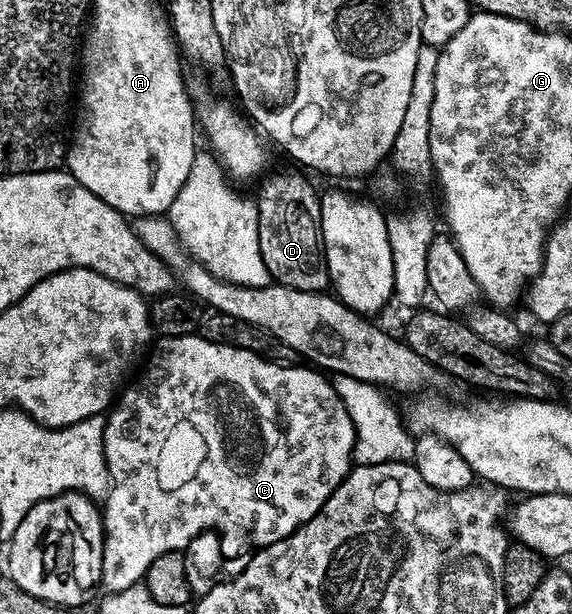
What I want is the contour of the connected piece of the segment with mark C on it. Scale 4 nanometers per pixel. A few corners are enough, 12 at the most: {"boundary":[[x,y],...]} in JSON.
{"boundary":[[197,334],[105,424],[99,582],[320,512],[353,421],[305,364]]}

